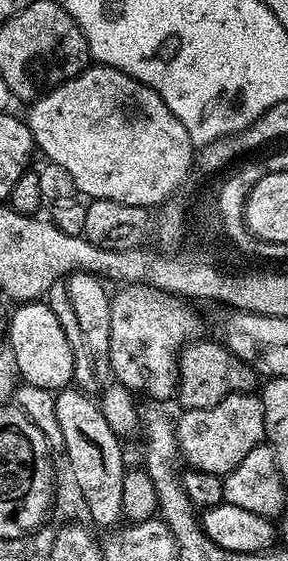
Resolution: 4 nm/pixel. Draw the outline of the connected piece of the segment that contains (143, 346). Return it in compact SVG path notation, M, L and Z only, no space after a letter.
M123 285L122 290L117 295L116 293L110 299L110 360L108 363L109 373L114 373L112 376L113 381L118 383L131 392L138 392L138 390L143 390L146 394L151 394L151 399L162 400L158 398L170 398L175 397L177 388L178 388L178 356L183 346L187 342L191 341L195 337L194 334L198 330L198 318L189 310L187 303L182 300L175 300L171 295L167 294L163 290L156 290L147 285Z

